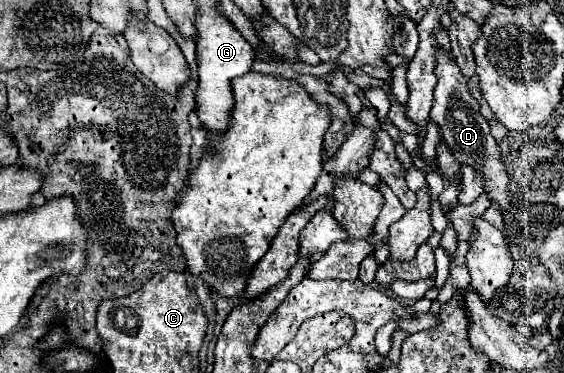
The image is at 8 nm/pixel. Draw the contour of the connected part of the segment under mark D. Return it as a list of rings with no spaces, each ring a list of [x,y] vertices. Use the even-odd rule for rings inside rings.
[[[438,47],[438,65],[434,73],[438,77],[438,83],[434,87],[434,105],[430,111],[430,119],[438,123],[444,143],[448,145],[448,149],[452,151],[460,167],[470,165],[472,169],[484,175],[484,191],[488,193],[490,203],[498,203],[502,217],[506,217],[510,213],[510,203],[512,203],[508,195],[510,191],[508,171],[506,171],[506,165],[500,161],[502,153],[498,143],[490,135],[490,125],[478,113],[478,101],[468,91],[468,79],[460,73],[460,67],[456,65],[456,61],[444,55],[440,47]]]

